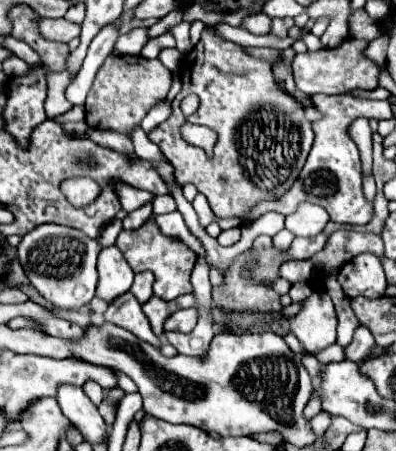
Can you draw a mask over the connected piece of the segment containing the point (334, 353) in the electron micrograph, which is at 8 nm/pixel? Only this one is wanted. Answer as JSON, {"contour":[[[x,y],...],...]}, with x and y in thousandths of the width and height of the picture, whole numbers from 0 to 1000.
{"contour":[[[836,765],[836,769],[826,769],[826,774],[816,774],[811,783],[801,783],[795,792],[821,809],[821,805],[836,805],[836,800],[866,800],[871,792],[866,792],[866,783],[871,783],[871,774],[861,769],[861,765]]]}

